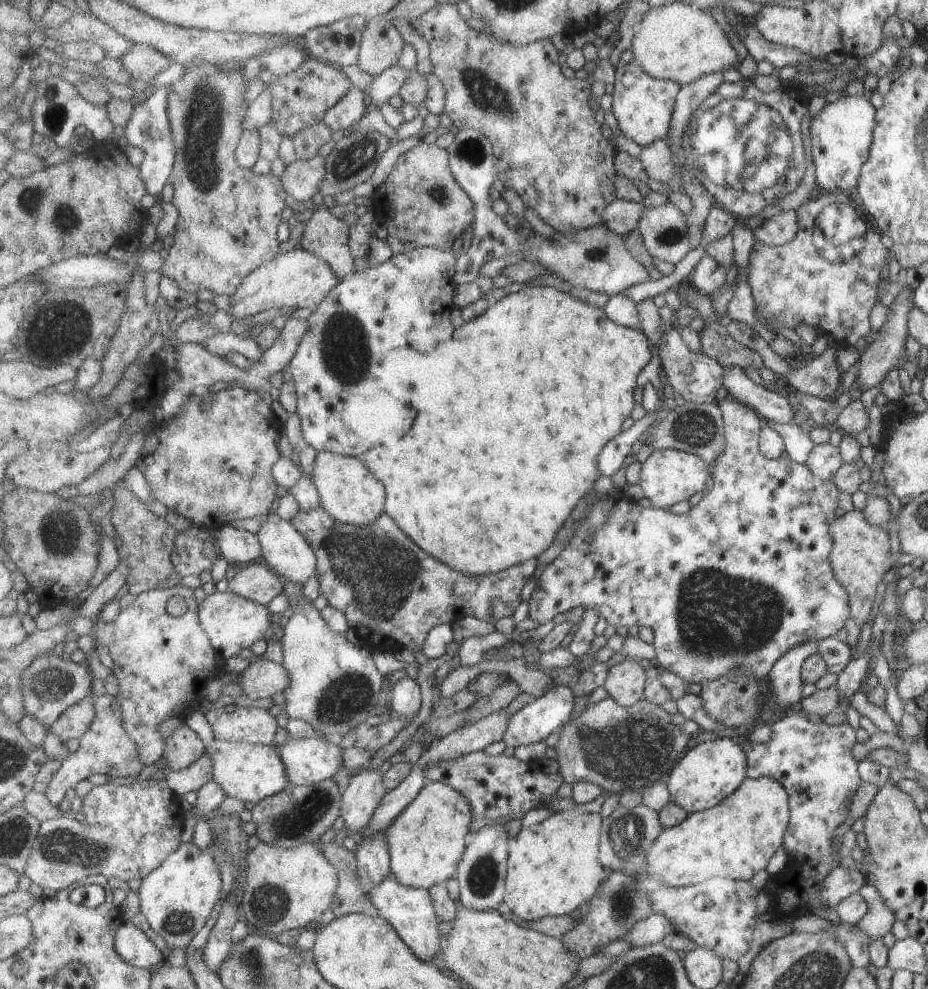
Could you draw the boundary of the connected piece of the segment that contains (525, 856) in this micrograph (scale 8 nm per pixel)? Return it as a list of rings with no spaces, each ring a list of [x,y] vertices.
[[[576,805],[574,808],[568,808],[566,811],[553,814],[548,820],[534,827],[528,827],[521,832],[515,839],[511,840],[511,857],[509,860],[509,875],[507,876],[508,896],[505,902],[514,914],[520,916],[523,920],[533,923],[547,917],[565,917],[568,914],[574,914],[576,910],[581,910],[584,906],[589,905],[595,896],[599,894],[599,890],[607,882],[612,868],[607,868],[601,860],[601,842],[603,837],[604,819],[598,814],[585,814],[582,812],[582,805]]]

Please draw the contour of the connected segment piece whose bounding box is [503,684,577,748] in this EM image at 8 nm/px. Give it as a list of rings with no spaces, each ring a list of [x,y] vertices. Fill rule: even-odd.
[[[557,685],[545,694],[541,699],[529,702],[521,711],[518,711],[512,718],[508,730],[504,735],[506,746],[530,746],[536,742],[544,742],[550,734],[560,733],[568,724],[568,720],[574,714],[574,706],[576,706],[577,696],[573,689]]]

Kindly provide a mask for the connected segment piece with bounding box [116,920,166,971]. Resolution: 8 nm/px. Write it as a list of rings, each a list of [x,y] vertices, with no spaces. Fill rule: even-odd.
[[[131,920],[120,927],[116,944],[126,962],[143,969],[154,971],[162,960],[166,960],[164,952]]]

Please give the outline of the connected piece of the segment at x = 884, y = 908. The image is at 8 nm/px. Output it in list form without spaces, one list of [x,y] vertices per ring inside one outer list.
[[[866,883],[860,887],[859,892],[866,901],[868,912],[857,925],[869,936],[870,944],[873,940],[882,939],[885,934],[891,932],[895,916],[874,885]]]

